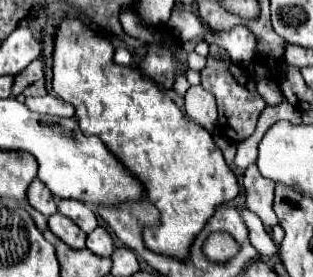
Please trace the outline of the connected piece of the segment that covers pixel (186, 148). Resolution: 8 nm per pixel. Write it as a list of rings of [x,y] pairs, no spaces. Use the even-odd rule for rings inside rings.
[[[67,17],[67,19],[59,25],[59,29],[57,29],[57,33],[55,33],[55,53],[53,53],[53,91],[55,91],[63,101],[67,101],[67,103],[71,103],[71,105],[75,107],[75,119],[77,119],[77,123],[79,123],[79,129],[81,129],[85,135],[95,135],[95,137],[99,137],[99,139],[105,143],[105,147],[109,147],[109,151],[113,151],[113,157],[117,157],[117,161],[121,161],[123,167],[125,167],[131,175],[135,175],[135,179],[143,185],[143,189],[145,189],[145,199],[151,201],[151,203],[159,209],[159,213],[161,213],[161,225],[143,227],[143,241],[145,241],[145,247],[151,249],[151,251],[157,253],[157,255],[167,255],[167,257],[173,257],[173,259],[185,261],[185,259],[189,259],[189,255],[191,255],[191,245],[193,245],[195,237],[201,233],[201,229],[205,227],[207,219],[211,219],[211,217],[215,215],[217,207],[231,203],[231,201],[239,195],[239,183],[237,183],[237,177],[235,177],[235,173],[229,169],[229,165],[223,161],[223,153],[221,153],[221,149],[215,145],[211,133],[209,133],[207,129],[203,129],[199,123],[195,123],[195,121],[191,121],[191,119],[187,117],[183,97],[177,97],[173,91],[165,91],[165,89],[161,89],[161,87],[159,87],[157,83],[153,83],[147,75],[139,73],[139,71],[133,69],[133,67],[121,67],[121,65],[115,65],[111,59],[113,59],[113,45],[111,45],[105,37],[97,35],[97,33],[91,31],[87,25],[83,25],[81,21],[77,21],[77,19],[73,19],[73,17]]]

